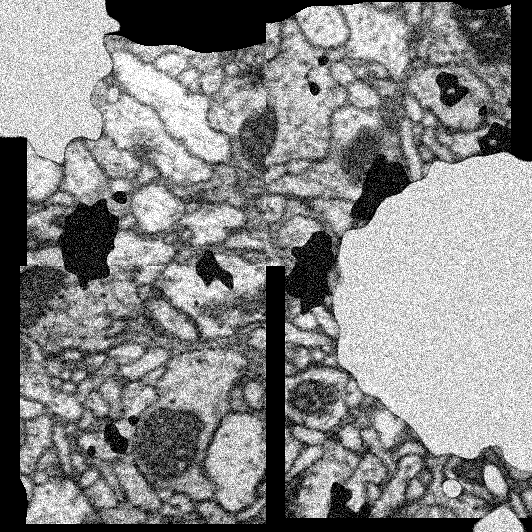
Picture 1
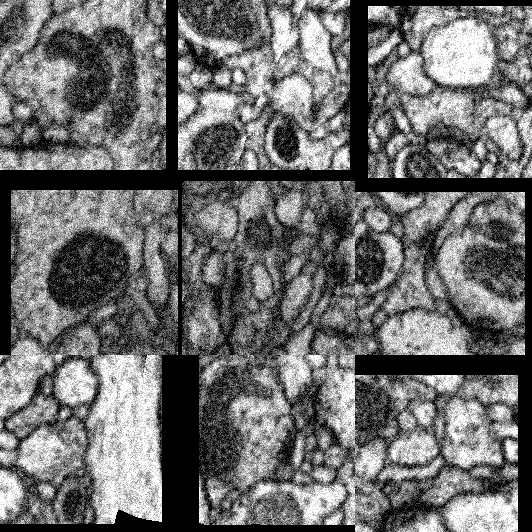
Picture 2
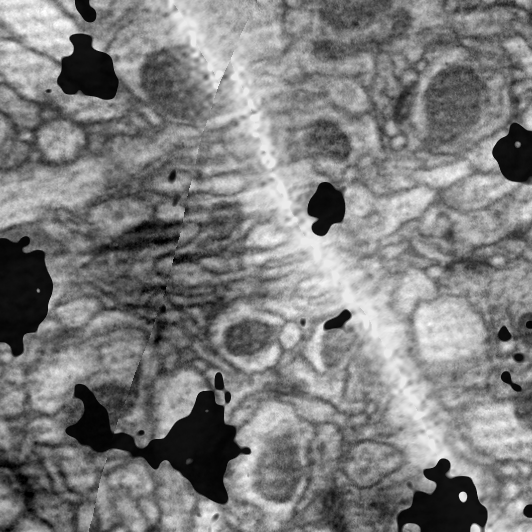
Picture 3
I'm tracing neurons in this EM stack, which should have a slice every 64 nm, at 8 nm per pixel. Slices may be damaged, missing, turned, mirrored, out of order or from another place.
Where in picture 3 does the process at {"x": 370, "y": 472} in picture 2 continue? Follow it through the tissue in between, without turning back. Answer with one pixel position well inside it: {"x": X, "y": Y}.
{"x": 45, "y": 430}

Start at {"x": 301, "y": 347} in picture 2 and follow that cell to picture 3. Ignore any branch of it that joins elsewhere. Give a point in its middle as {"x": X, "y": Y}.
{"x": 103, "y": 321}

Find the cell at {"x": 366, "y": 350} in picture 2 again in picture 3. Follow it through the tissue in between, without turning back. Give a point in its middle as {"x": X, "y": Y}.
{"x": 172, "y": 358}

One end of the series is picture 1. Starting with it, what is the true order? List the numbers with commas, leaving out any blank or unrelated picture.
1, 3, 2

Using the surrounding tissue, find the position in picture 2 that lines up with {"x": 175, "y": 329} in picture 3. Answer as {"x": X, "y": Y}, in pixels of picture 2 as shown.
{"x": 350, "y": 317}

